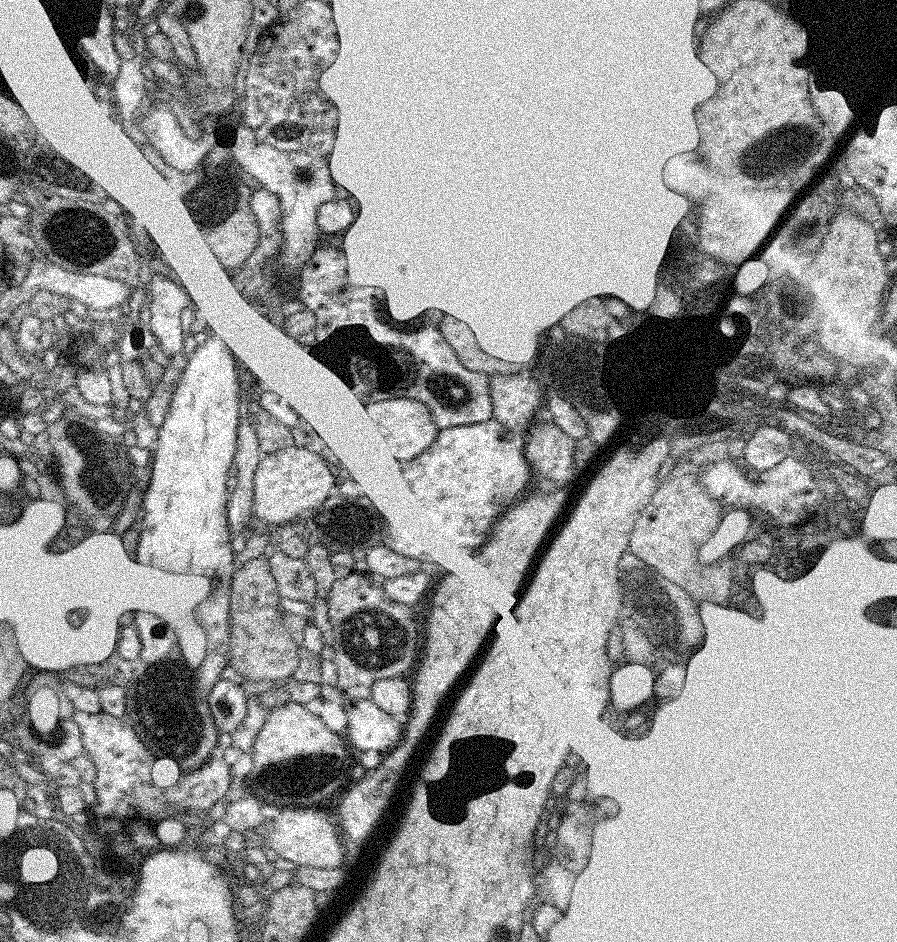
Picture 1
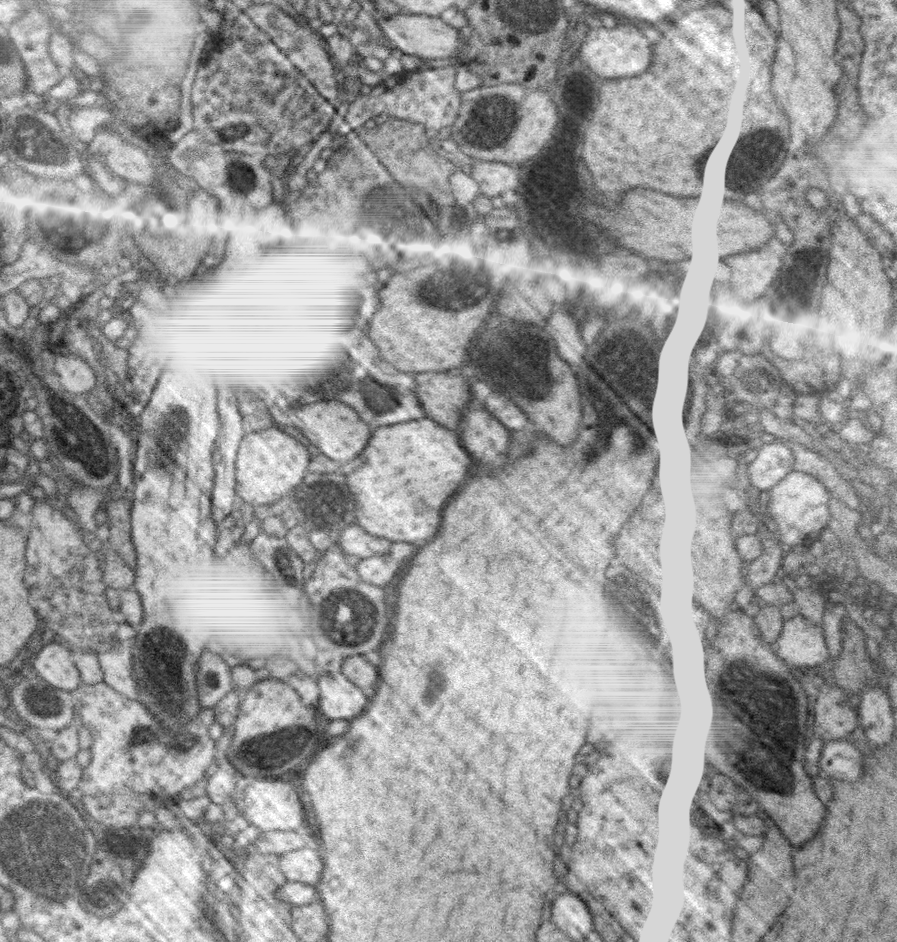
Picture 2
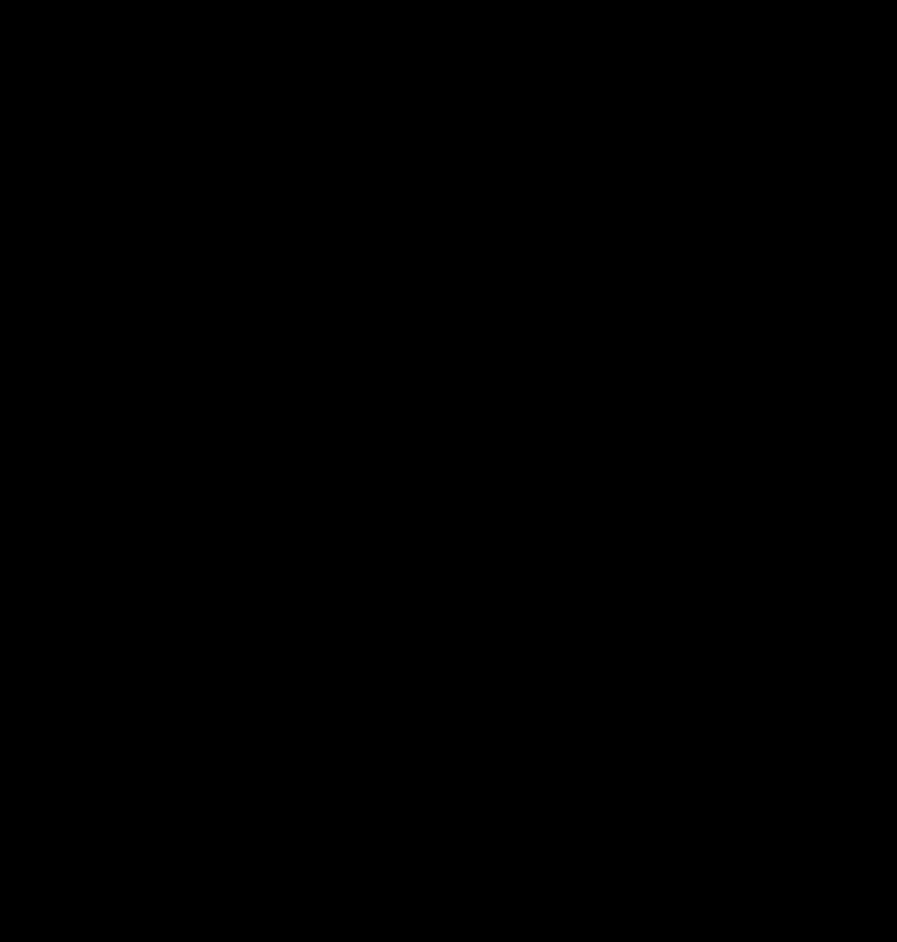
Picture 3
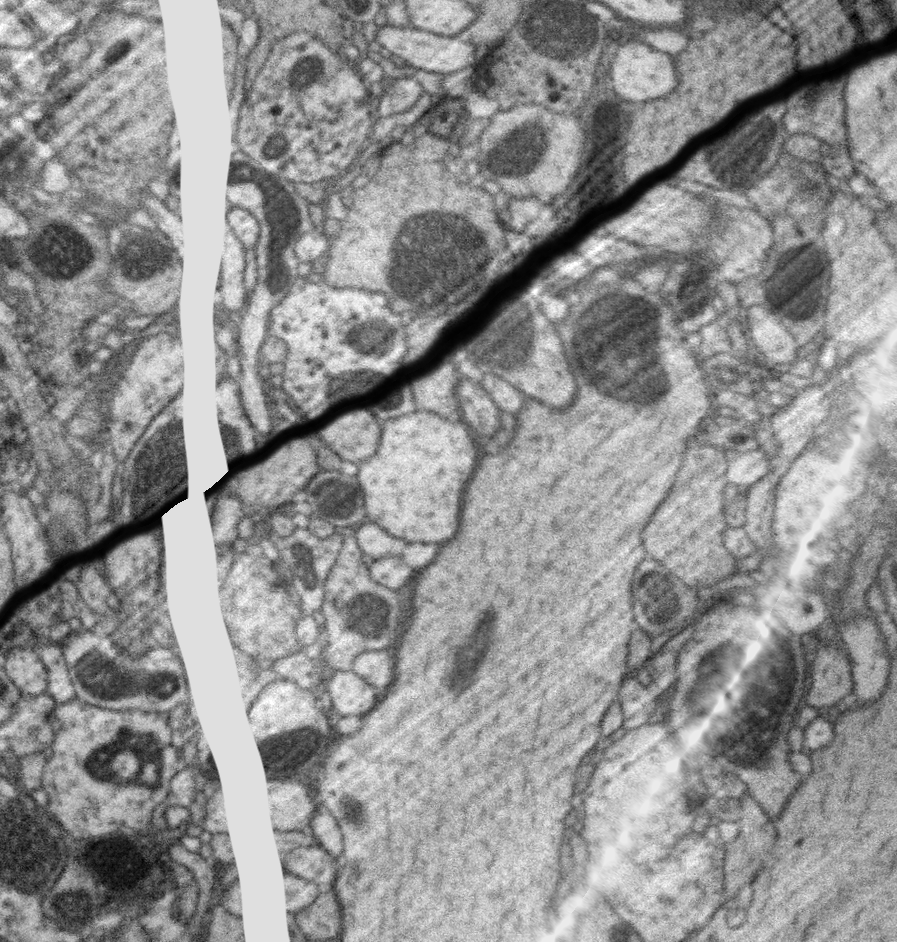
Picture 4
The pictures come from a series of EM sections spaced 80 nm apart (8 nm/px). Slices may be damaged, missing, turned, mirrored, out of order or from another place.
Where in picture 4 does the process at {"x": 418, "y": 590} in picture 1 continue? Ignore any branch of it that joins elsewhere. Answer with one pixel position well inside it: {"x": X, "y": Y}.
{"x": 391, "y": 572}

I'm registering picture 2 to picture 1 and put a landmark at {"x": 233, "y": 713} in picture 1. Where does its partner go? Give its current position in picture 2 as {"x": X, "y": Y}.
{"x": 223, "y": 685}

